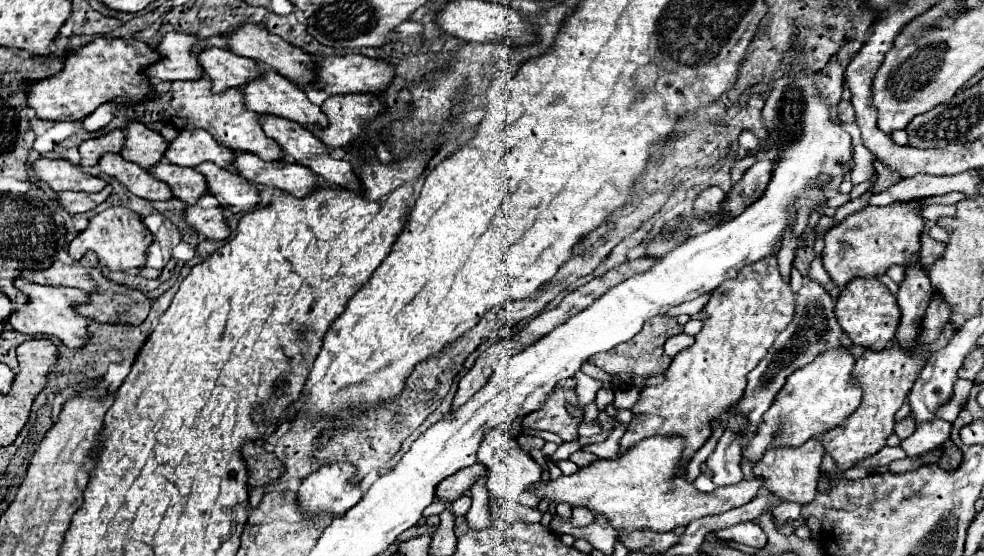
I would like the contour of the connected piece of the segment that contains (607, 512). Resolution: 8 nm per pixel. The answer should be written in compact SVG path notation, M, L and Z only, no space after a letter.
M652 436L646 440L640 440L630 450L626 450L622 456L610 458L610 460L594 460L590 466L580 468L572 476L560 476L558 480L538 482L530 488L536 488L536 494L540 498L550 498L552 502L568 502L572 506L588 506L594 516L606 516L614 528L624 528L628 532L638 528L650 528L654 532L670 532L676 526L688 526L688 522L712 514L722 514L732 508L738 508L742 504L748 504L758 490L764 486L764 478L752 478L742 480L738 484L720 486L714 492L700 492L688 478L686 478L686 462L684 462L684 438L682 436Z

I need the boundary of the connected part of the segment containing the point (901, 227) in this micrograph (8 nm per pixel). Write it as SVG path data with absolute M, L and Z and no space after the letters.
M894 202L890 206L866 206L864 210L848 216L838 226L830 228L824 234L824 250L822 250L822 264L836 286L846 286L856 276L882 276L888 266L892 264L908 264L908 260L918 260L920 254L920 234L924 230L924 220L916 214L920 208L918 202Z

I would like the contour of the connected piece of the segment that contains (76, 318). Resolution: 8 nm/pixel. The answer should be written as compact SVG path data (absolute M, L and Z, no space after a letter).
M16 278L16 288L28 298L22 310L12 312L10 324L14 330L30 334L30 336L56 336L64 342L68 348L80 348L88 340L88 330L86 324L88 320L80 314L74 312L74 306L80 302L86 302L86 292L78 288L66 288L66 286L42 286L34 282L26 282L24 278Z

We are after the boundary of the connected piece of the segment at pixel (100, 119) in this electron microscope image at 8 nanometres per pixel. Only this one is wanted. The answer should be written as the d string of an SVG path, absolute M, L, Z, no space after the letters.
M104 102L102 106L98 106L92 114L88 114L82 122L84 122L84 128L88 132L94 132L94 130L100 130L104 128L110 120L112 120L112 108L114 108L114 102Z

